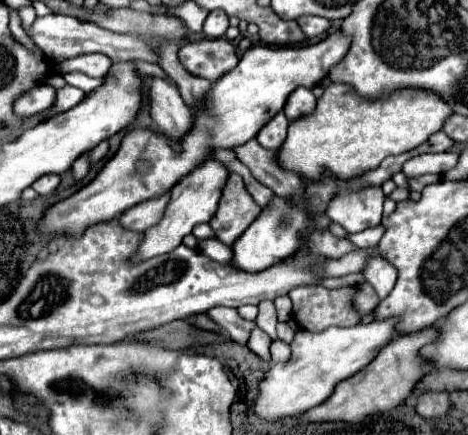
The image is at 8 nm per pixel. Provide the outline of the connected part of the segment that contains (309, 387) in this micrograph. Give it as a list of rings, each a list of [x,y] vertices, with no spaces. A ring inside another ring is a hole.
[[[398,318],[376,320],[370,324],[358,324],[354,328],[330,326],[324,332],[312,334],[298,330],[292,340],[292,358],[284,364],[272,364],[266,378],[260,382],[258,398],[254,400],[254,412],[260,418],[280,418],[290,414],[302,414],[318,404],[322,404],[334,392],[336,384],[354,376],[364,366],[368,366],[378,352],[392,342],[396,336]]]

